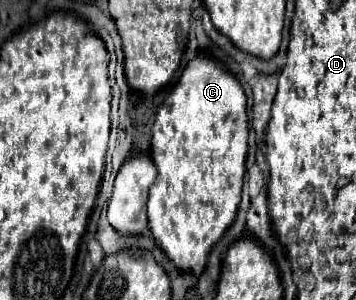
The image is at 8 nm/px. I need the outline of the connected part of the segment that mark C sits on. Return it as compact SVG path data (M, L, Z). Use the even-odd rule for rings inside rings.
M197 56L161 104L151 140L157 180L149 190L149 228L155 242L183 270L201 274L213 244L233 224L247 158L247 98L239 80L211 58Z

